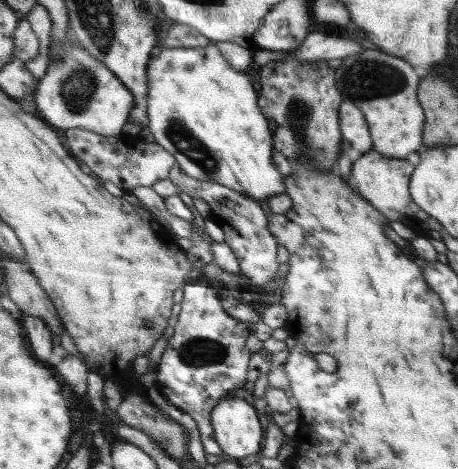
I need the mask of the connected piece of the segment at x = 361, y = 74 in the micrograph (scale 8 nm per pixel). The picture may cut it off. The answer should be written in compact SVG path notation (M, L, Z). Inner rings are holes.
M378 49L364 50L364 54L341 60L342 64L335 69L340 72L340 92L344 92L344 101L351 101L362 108L370 125L374 150L397 159L404 159L418 150L423 144L426 127L426 113L418 97L422 73L410 62Z

